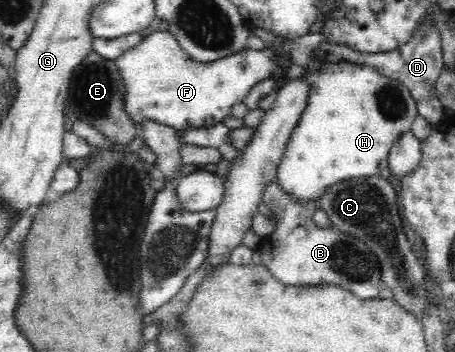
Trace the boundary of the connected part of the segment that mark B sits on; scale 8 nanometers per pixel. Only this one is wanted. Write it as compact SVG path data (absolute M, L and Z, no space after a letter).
M272 180L263 193L263 203L277 215L276 227L258 245L262 264L283 285L334 285L350 291L361 300L378 298L383 287L379 259L361 240L327 225L320 227L312 219L319 202L296 202Z

